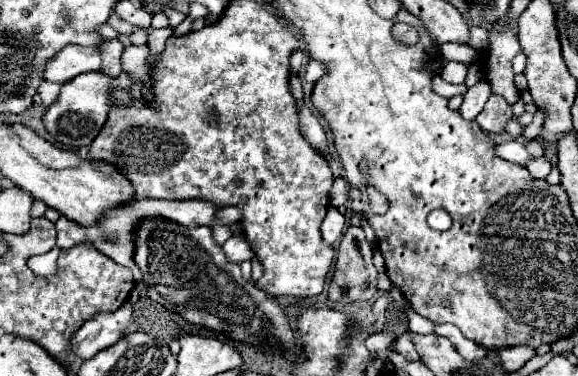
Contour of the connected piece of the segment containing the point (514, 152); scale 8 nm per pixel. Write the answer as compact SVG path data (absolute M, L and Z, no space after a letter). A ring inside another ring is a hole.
M517 140L503 142L503 144L499 144L495 150L497 150L497 156L499 156L499 158L509 160L509 162L519 164L519 166L527 166L529 160L533 158L533 156L527 152L527 148L525 148L521 142L517 142Z

